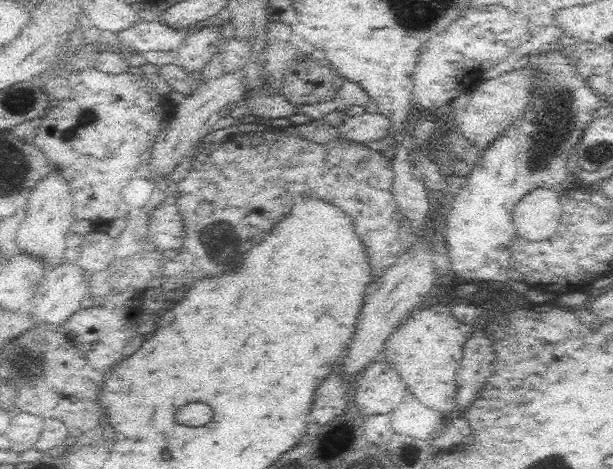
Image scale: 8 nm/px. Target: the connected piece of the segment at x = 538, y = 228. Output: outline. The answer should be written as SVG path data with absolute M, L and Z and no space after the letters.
M535 188L520 199L513 212L517 236L527 241L548 239L561 220L563 199L568 190Z

